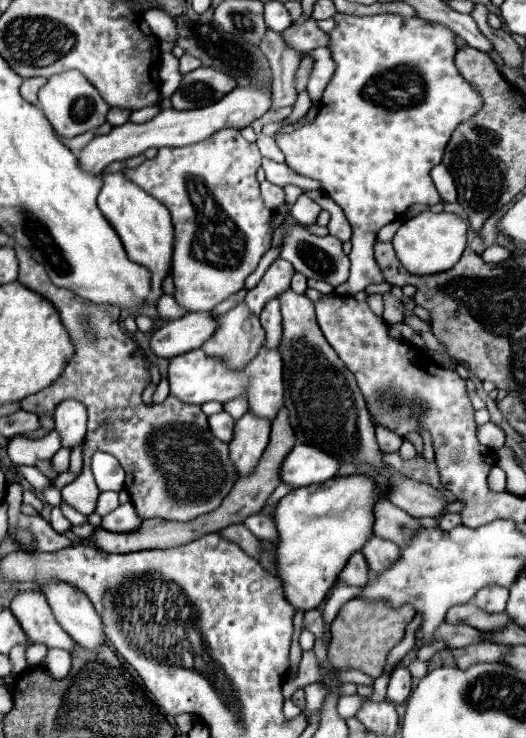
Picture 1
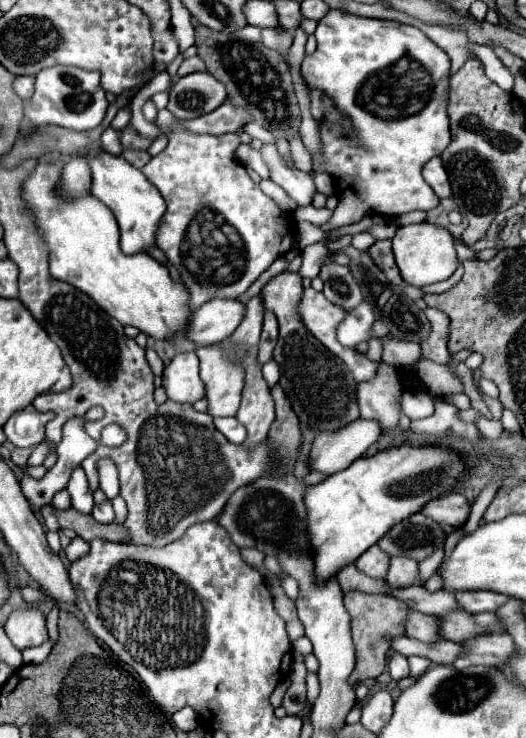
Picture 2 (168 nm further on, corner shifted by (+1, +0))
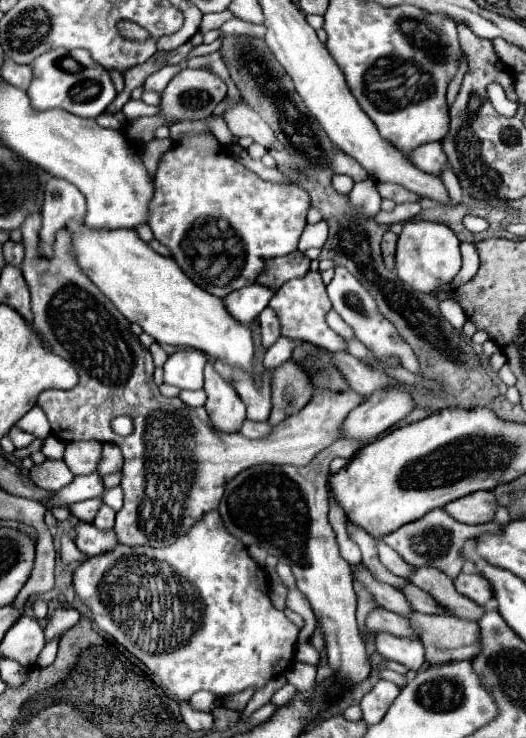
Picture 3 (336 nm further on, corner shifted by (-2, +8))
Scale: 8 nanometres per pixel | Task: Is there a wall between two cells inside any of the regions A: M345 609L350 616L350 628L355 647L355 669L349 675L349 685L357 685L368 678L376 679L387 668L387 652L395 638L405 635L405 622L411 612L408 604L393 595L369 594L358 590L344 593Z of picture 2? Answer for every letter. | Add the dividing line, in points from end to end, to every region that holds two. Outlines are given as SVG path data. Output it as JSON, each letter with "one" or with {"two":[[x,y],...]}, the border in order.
{"A":"one"}

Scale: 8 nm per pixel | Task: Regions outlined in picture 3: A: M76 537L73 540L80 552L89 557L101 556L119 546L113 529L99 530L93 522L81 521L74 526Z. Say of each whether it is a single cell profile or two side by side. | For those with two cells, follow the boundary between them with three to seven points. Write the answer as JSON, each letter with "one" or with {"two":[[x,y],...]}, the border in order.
{"A":"one"}

